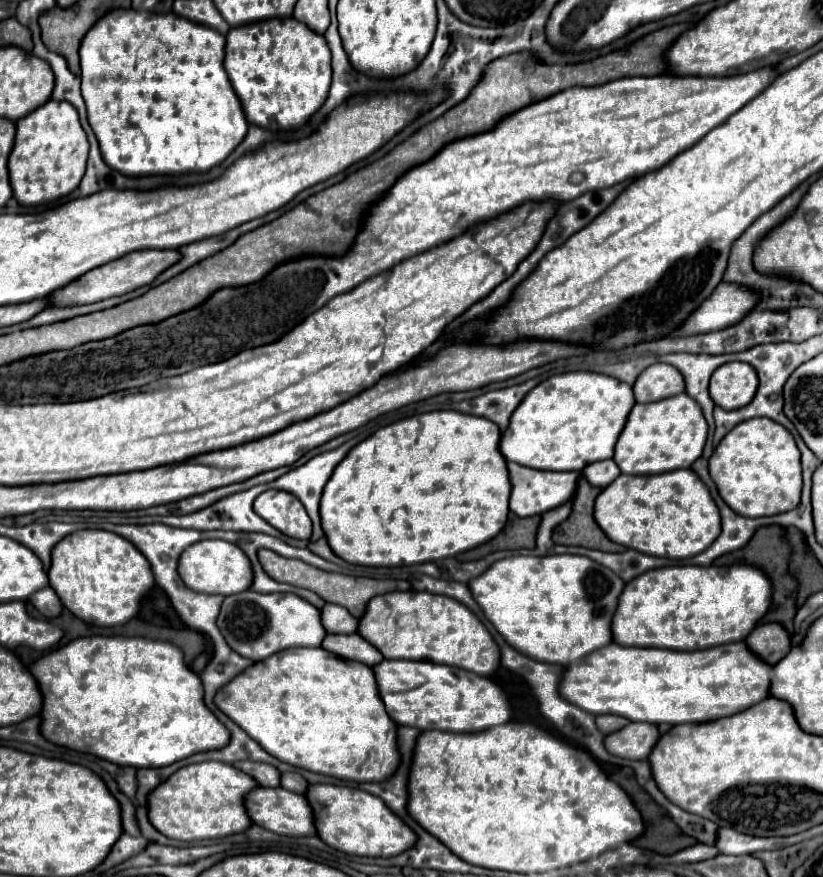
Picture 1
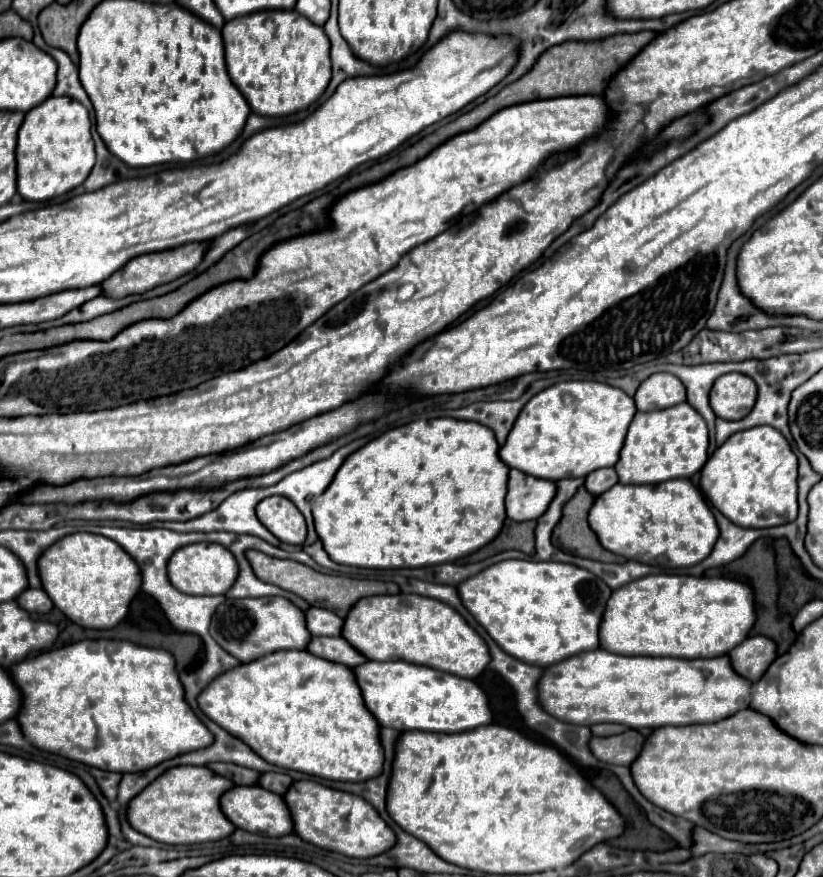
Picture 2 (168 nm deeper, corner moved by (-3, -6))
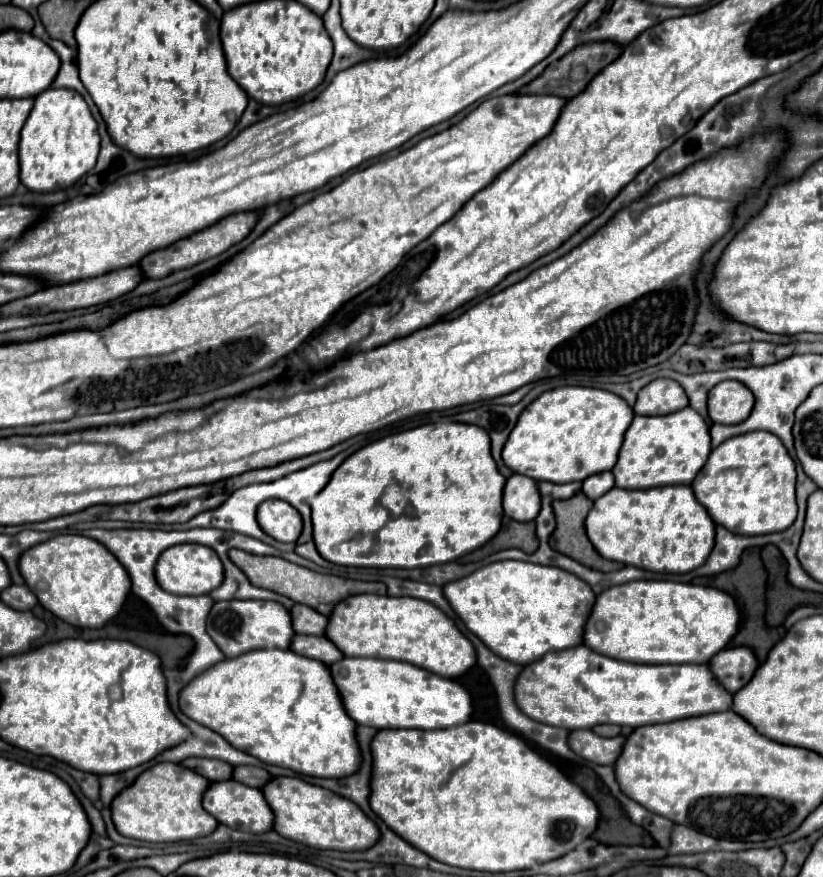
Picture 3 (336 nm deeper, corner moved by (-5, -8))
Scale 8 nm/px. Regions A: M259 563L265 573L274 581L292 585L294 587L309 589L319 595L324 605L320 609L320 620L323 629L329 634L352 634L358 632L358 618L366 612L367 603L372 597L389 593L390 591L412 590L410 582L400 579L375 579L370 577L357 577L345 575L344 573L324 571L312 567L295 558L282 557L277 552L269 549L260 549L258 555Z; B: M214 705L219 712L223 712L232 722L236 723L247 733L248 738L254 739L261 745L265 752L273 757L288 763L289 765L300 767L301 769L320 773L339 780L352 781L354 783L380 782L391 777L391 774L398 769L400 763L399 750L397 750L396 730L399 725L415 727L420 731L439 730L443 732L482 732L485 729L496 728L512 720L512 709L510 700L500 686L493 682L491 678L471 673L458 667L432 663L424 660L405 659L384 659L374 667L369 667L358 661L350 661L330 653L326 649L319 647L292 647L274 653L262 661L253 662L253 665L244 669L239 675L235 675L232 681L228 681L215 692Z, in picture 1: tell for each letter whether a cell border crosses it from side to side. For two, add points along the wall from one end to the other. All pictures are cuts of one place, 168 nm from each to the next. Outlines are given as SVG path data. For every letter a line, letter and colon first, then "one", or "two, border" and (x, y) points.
A: two, border (325, 602), (344, 606), (357, 618)
B: two, border (372, 668), (377, 684), (378, 696), (384, 704), (386, 713), (397, 726)

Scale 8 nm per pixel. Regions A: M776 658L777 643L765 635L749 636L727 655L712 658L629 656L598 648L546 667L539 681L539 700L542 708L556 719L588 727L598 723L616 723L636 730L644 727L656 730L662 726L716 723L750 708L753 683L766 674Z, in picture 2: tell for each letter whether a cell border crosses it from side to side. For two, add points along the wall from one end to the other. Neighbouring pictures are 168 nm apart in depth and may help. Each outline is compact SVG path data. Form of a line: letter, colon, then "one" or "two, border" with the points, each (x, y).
A: two, border (728, 654), (733, 668), (752, 684)

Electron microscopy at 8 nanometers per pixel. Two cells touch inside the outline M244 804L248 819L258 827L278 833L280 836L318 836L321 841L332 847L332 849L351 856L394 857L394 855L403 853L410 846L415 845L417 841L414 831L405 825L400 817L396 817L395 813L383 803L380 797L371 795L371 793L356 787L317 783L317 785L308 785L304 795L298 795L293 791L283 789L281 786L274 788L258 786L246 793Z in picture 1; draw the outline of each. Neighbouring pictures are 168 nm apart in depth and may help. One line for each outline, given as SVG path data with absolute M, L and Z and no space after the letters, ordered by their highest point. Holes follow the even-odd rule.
M317 783L308 785L304 797L312 809L316 836L338 852L361 857L394 857L417 841L414 831L380 797L362 789Z
M258 786L246 793L244 804L248 819L258 827L278 833L280 836L316 836L312 809L304 795L287 791L281 786L274 788Z

